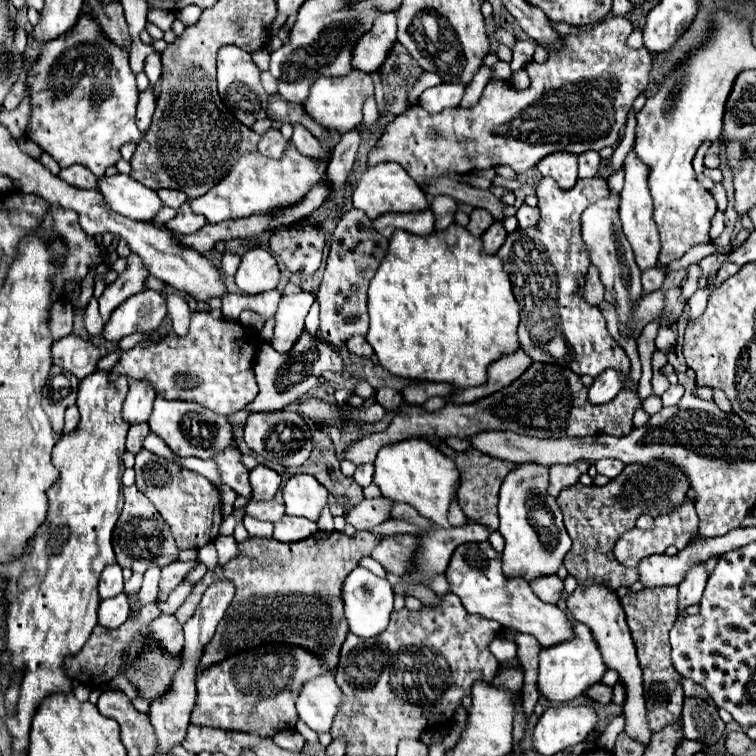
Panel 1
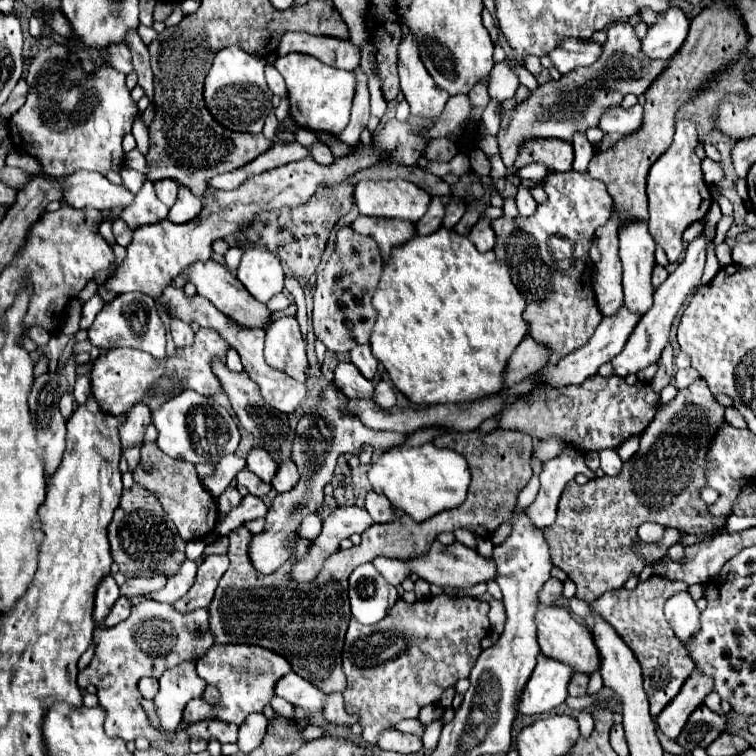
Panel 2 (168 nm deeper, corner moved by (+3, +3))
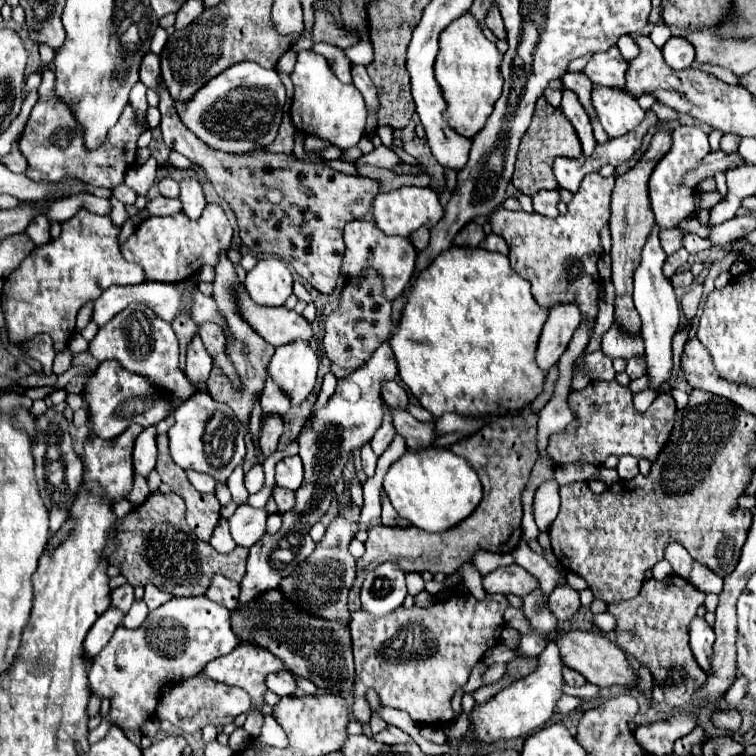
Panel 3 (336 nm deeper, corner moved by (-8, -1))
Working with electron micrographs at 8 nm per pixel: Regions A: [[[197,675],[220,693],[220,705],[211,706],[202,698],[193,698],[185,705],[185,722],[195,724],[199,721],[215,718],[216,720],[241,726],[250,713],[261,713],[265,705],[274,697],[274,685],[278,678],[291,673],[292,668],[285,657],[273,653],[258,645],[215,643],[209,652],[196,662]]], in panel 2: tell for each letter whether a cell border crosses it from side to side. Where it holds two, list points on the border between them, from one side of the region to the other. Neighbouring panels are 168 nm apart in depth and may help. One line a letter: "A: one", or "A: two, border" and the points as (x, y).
A: one

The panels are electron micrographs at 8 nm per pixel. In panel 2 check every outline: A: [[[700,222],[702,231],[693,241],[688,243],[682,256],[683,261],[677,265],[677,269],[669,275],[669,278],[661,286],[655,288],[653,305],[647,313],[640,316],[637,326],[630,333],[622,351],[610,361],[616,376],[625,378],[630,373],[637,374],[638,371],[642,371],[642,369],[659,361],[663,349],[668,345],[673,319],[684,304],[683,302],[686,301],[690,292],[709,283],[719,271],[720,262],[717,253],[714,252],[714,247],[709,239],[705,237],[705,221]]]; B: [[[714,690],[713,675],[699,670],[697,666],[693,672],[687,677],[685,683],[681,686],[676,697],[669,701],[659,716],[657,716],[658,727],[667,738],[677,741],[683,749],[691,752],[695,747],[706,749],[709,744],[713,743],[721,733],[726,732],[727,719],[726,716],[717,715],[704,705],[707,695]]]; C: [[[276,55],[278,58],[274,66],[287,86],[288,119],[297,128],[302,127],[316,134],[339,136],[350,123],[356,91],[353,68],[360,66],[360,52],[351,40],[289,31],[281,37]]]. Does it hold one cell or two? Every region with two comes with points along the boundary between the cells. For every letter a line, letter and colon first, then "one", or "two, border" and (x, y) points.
A: two, border (710, 244), (707, 247), (701, 279), (697, 283), (698, 286)
B: two, border (703, 704), (688, 717), (676, 739)
C: two, border (278, 56), (293, 51), (306, 53), (315, 56), (327, 65), (352, 72)

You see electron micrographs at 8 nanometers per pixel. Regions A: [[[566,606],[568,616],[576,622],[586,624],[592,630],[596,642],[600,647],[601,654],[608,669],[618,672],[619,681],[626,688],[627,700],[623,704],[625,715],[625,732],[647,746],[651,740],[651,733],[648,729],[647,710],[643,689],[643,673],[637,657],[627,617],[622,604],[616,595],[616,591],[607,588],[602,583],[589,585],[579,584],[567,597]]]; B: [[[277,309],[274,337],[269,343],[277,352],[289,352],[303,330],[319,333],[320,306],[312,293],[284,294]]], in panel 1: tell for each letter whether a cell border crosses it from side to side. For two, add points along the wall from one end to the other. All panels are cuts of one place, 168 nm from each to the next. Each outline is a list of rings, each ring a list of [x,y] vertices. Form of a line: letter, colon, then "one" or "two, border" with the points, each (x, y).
A: one
B: two, border (315, 300), (305, 315), (305, 329)

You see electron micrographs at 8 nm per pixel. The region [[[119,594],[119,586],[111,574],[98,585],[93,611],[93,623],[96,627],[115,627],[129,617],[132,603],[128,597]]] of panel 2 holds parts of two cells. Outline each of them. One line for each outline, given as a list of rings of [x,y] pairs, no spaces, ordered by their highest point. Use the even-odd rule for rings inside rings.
[[[111,574],[98,585],[93,611],[93,623],[96,627],[104,626],[105,618],[108,618],[114,602],[120,597],[119,594],[119,586]]]
[[[120,596],[116,602],[113,604],[113,608],[109,612],[108,618],[105,618],[105,627],[115,627],[125,621],[131,613],[132,603],[128,597]]]

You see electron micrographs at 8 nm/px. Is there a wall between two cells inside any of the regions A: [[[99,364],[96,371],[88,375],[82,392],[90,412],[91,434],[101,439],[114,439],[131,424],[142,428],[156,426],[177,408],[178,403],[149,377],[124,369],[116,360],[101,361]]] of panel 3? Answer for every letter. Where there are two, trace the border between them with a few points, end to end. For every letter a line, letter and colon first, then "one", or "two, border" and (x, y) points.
A: one

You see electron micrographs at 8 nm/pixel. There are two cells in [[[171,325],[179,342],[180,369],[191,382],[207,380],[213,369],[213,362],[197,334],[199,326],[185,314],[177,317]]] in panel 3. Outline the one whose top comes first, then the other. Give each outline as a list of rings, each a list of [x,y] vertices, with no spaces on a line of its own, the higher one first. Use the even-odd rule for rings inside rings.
[[[185,314],[177,317],[175,321],[172,321],[171,325],[179,342],[179,366],[181,370],[184,370],[188,343],[192,340],[192,337],[197,334],[199,326],[193,323],[192,319]]]
[[[195,334],[188,343],[185,354],[185,369],[183,370],[187,379],[191,382],[202,382],[207,380],[213,369],[210,354],[204,348],[200,335]]]

